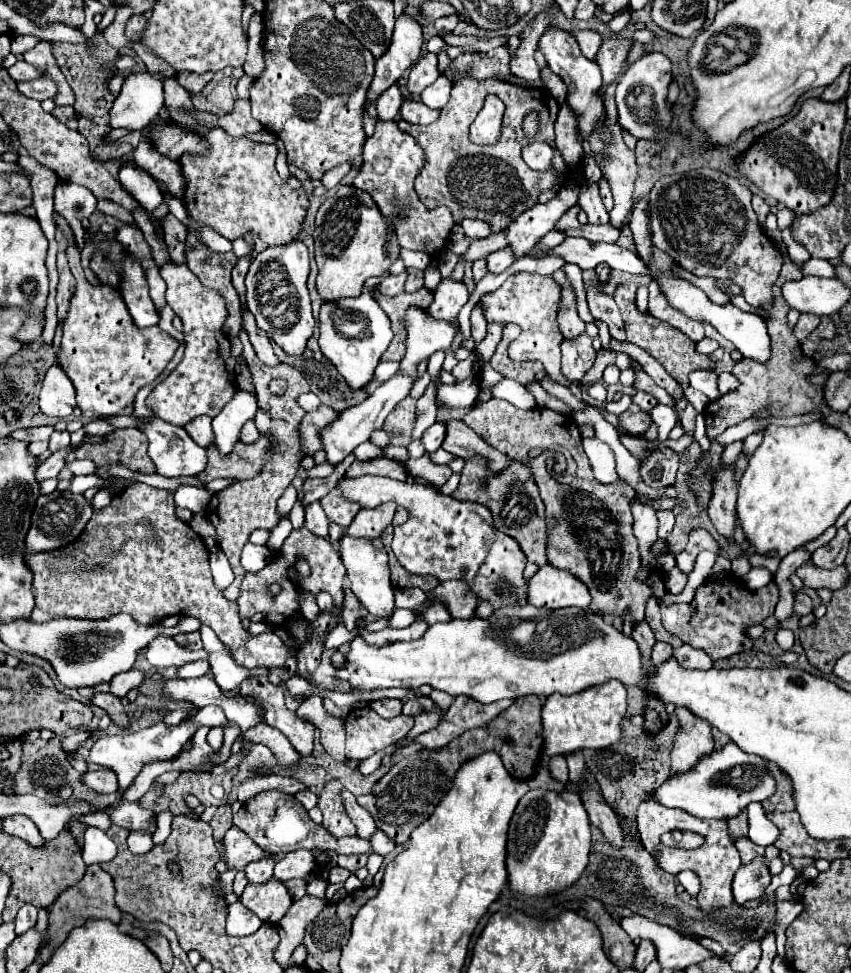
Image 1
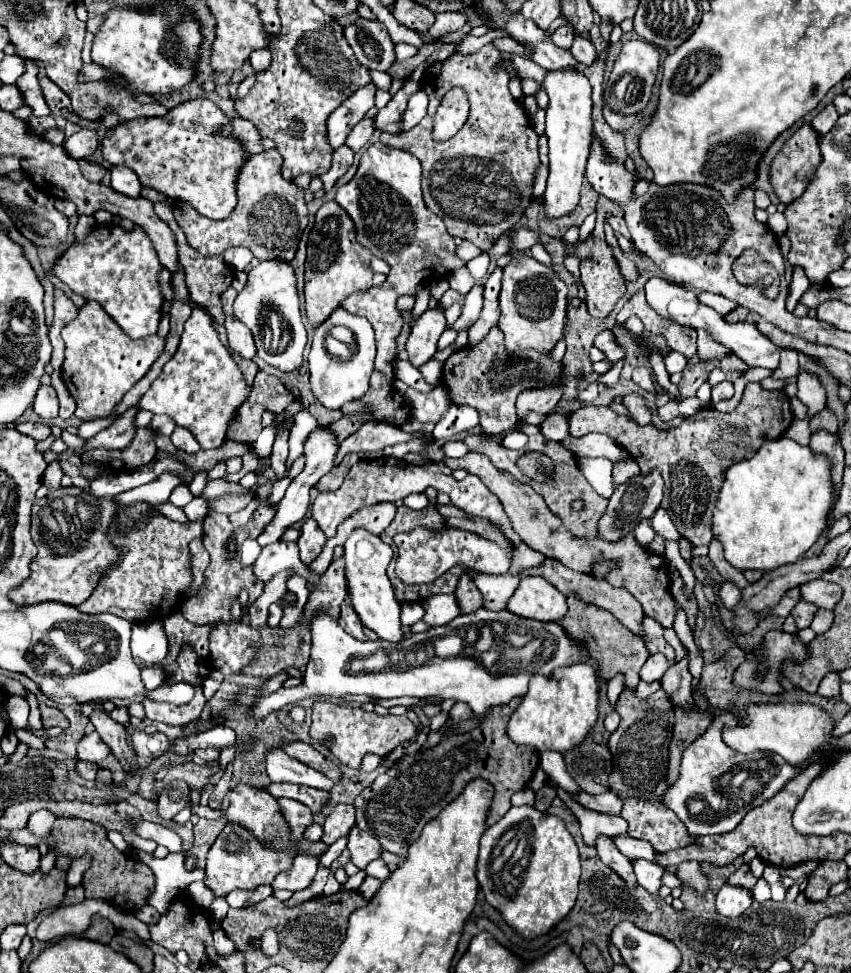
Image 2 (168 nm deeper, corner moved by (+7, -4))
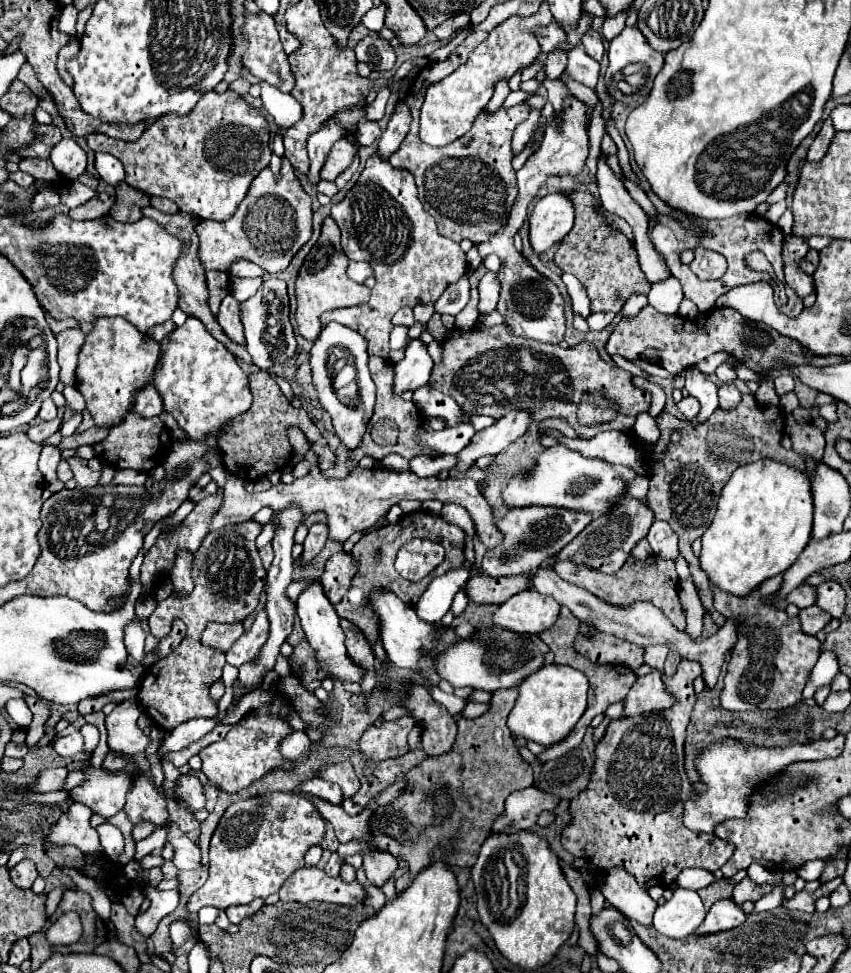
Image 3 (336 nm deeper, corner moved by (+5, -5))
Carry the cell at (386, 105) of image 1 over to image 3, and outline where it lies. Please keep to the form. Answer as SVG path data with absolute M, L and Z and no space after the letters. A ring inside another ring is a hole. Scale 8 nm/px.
M345 138L337 140L333 144L327 160L325 160L325 166L321 170L321 178L329 180L329 182L335 182L335 178L351 164L353 156L355 156L355 146Z

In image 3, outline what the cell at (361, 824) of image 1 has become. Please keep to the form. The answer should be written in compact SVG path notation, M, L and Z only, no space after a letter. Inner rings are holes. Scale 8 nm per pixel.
M369 852L363 854L363 868L367 872L367 880L381 888L387 880L393 878L395 870L397 870L397 858L393 858L387 852Z

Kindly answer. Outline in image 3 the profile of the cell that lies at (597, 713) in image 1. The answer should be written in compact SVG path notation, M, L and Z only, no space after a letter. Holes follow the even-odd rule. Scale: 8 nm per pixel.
M555 662L541 666L541 670L521 680L517 688L519 688L519 696L509 714L507 726L517 736L533 740L541 746L551 746L561 742L571 732L571 728L575 726L575 722L581 718L581 714L587 708L589 682L583 672L571 666L561 666Z

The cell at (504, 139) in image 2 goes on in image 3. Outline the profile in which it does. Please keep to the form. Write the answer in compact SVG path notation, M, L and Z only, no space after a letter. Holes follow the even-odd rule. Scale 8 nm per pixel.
M475 30L449 54L449 58L445 58L443 62L429 62L425 64L425 68L421 68L421 72L415 76L411 84L411 90L403 98L413 118L409 126L409 134L401 142L399 150L389 158L393 166L409 170L413 174L415 184L419 188L419 198L425 210L435 218L439 234L453 242L461 242L467 238L473 244L481 244L481 242L487 242L501 226L505 226L509 210L517 196L515 170L511 168L511 160L513 160L511 136L515 126L527 120L531 112L527 104L519 104L509 110L499 108L495 114L481 112L473 128L465 136L461 136L459 140L443 148L431 148L419 140L419 108L423 104L427 86L443 80L455 68L465 64L473 46L477 46L485 38L487 38L487 32Z

